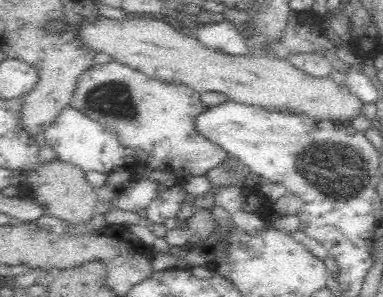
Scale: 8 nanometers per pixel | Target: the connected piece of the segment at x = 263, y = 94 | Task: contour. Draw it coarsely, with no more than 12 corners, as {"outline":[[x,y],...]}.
{"outline":[[141,16],[81,39],[149,77],[343,125],[344,82],[283,59],[214,51]]}

